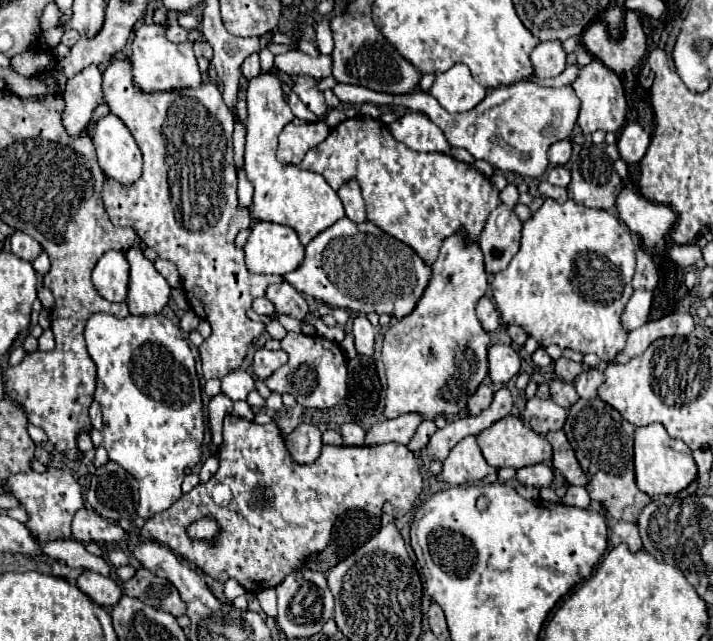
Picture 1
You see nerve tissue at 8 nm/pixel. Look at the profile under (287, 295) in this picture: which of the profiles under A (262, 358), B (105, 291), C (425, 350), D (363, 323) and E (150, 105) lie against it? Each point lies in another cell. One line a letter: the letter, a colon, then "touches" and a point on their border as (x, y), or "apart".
A: apart
B: apart
C: apart
D: apart
E: touches (271, 284)

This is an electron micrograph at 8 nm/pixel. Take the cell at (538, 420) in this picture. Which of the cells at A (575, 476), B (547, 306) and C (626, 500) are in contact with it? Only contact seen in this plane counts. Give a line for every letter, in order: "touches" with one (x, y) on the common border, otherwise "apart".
A: touches (553, 430)
B: apart
C: touches (565, 420)

